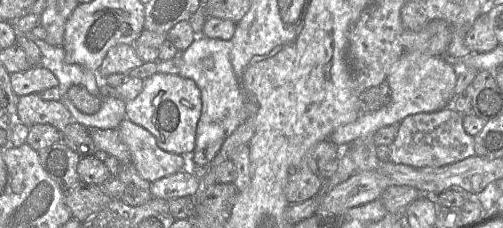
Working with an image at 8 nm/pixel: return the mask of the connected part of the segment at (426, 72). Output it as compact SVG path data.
M420 52L404 54L392 67L386 78L391 90L390 102L377 111L361 113L356 121L337 128L327 140L347 147L356 139L372 135L382 127L399 125L409 115L438 111L448 105L456 80L454 67L443 57Z

